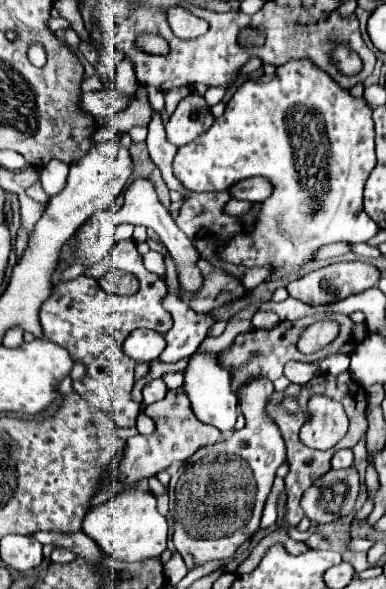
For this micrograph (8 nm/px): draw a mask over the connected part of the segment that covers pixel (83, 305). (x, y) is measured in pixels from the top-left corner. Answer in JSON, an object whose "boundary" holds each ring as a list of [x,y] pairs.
{"boundary":[[[133,240],[119,242],[113,250],[133,250],[133,274],[139,278],[141,290],[133,296],[113,296],[107,294],[97,280],[79,276],[71,282],[61,282],[49,296],[49,300],[43,302],[39,310],[43,334],[47,340],[65,346],[73,360],[83,362],[87,368],[87,374],[107,384],[113,392],[121,392],[123,396],[129,396],[129,412],[117,412],[117,424],[119,426],[135,426],[135,418],[139,414],[139,404],[131,398],[131,386],[135,384],[135,360],[129,360],[123,352],[123,342],[129,336],[129,332],[137,328],[151,328],[161,334],[165,334],[171,328],[171,316],[161,306],[161,300],[167,296],[165,282],[145,270],[143,258],[137,252],[137,246]]]}

